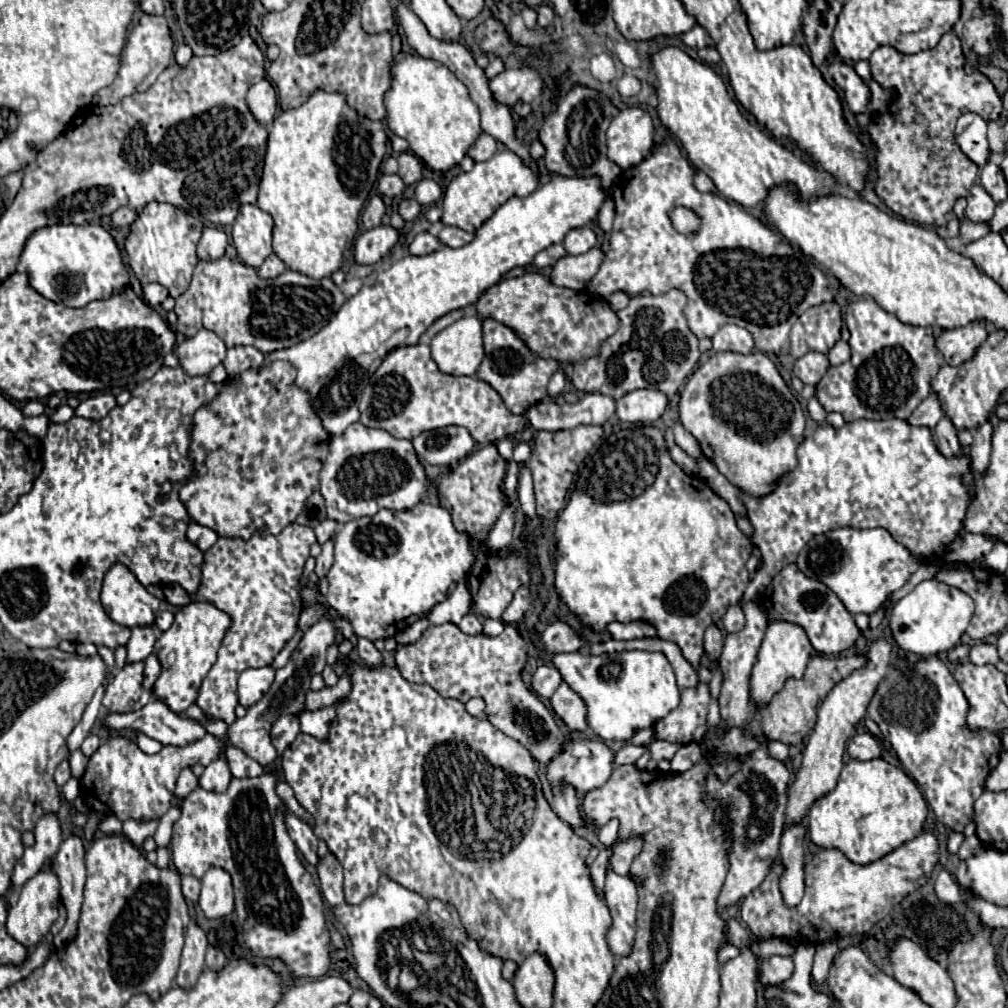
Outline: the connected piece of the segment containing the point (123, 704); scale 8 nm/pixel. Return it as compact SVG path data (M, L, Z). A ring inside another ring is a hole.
M144 662L127 663L119 673L115 673L103 697L103 707L111 713L129 713L141 707L139 699L143 693L141 681L144 678Z

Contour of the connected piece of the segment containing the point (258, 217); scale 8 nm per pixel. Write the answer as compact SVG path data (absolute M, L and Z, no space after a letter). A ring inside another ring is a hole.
M241 205L231 237L237 247L237 257L245 265L257 269L273 253L271 229L273 219L269 213L261 211L257 205Z

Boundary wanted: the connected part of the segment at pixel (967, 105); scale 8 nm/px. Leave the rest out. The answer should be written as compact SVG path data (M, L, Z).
M949 31L943 35L939 45L931 51L921 51L919 55L903 55L895 51L893 47L879 47L871 59L871 77L887 91L893 93L893 101L889 107L873 117L873 121L863 127L863 133L871 139L875 145L875 163L877 163L877 183L875 191L885 201L885 205L901 215L907 221L919 223L919 225L947 225L955 213L953 205L959 197L965 197L975 183L977 177L977 165L961 153L961 149L955 143L955 123L961 113L975 112L985 121L995 121L1001 115L1003 101L997 93L995 85L981 73L971 69L965 63L961 39L955 35L955 31Z

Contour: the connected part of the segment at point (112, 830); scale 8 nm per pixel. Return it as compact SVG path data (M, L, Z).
M114 815L105 816L98 825L98 830L105 834L120 834L122 832L122 822Z

